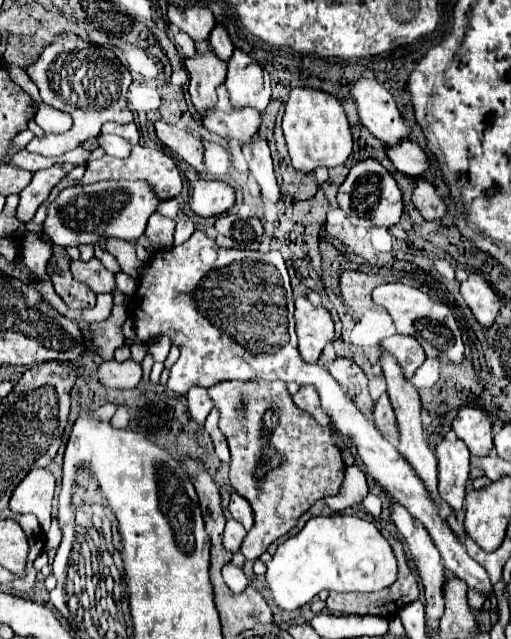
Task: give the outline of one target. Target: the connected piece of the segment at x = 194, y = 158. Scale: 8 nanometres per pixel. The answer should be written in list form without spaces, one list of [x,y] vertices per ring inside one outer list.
[[[158,120],[154,126],[156,126],[156,136],[160,138],[160,142],[164,146],[168,146],[174,154],[178,154],[184,162],[188,162],[198,172],[206,172],[206,166],[204,166],[204,160],[202,160],[204,144],[202,144],[200,138],[196,138],[188,130],[166,124],[162,120]]]

